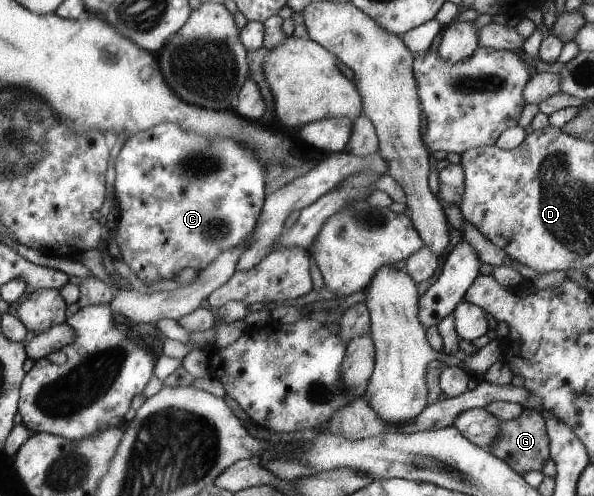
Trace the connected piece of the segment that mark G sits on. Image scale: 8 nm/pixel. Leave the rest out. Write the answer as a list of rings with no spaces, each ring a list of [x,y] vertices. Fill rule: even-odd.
[[[525,406],[523,413],[515,419],[501,421],[499,437],[489,450],[495,457],[506,461],[520,474],[527,471],[543,471],[545,461],[549,459],[549,437],[547,437],[546,418],[540,410]]]

